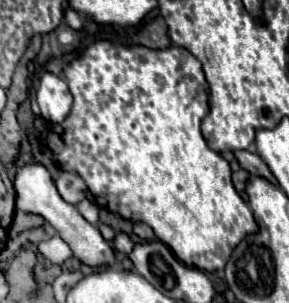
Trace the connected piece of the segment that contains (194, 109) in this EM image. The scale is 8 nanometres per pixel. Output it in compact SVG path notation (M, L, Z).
M101 40L65 68L65 78L73 94L73 108L47 140L47 152L55 164L61 170L77 172L101 208L121 214L125 220L151 226L155 236L187 266L221 272L237 244L247 234L259 232L259 226L231 182L229 162L219 152L213 152L201 134L201 122L209 114L209 86L201 62L181 46L149 50L143 46L115 46Z

